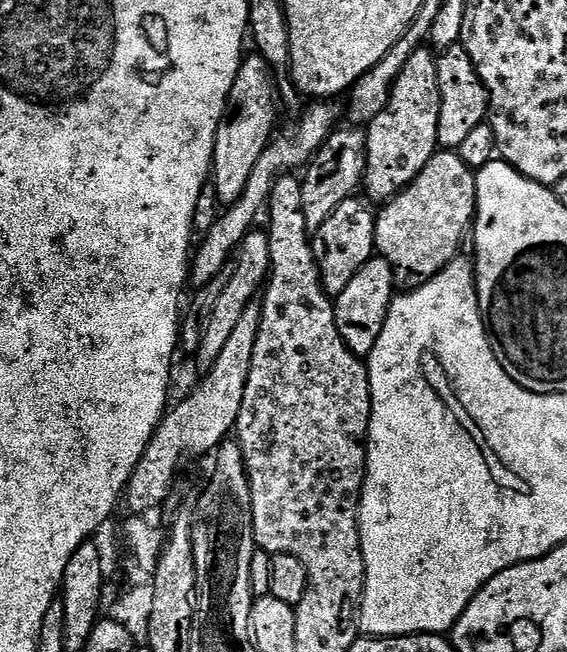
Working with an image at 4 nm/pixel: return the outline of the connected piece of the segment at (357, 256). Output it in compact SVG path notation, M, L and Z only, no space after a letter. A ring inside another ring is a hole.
M350 198L338 205L334 214L330 214L330 218L326 218L326 222L322 222L322 226L318 226L311 233L320 281L329 298L342 294L342 290L346 290L347 284L353 280L354 274L358 274L358 270L362 270L362 266L366 266L366 262L376 252L377 213L371 212L363 199L356 199Z

